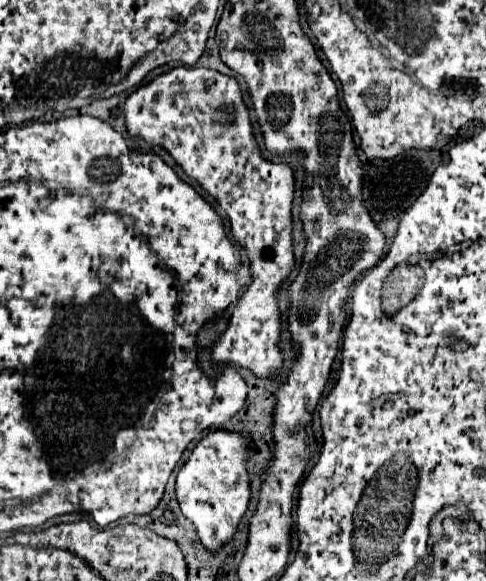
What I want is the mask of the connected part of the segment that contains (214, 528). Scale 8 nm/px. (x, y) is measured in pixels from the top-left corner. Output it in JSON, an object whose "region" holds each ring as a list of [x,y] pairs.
{"region":[[[217,430],[217,432],[207,434],[203,440],[195,444],[187,464],[183,464],[183,468],[177,474],[177,500],[179,500],[181,512],[197,526],[197,534],[201,542],[211,552],[217,552],[221,546],[225,546],[233,538],[237,524],[249,506],[251,492],[249,492],[249,476],[245,468],[247,456],[249,456],[249,440],[243,434],[231,434],[225,430]]]}

